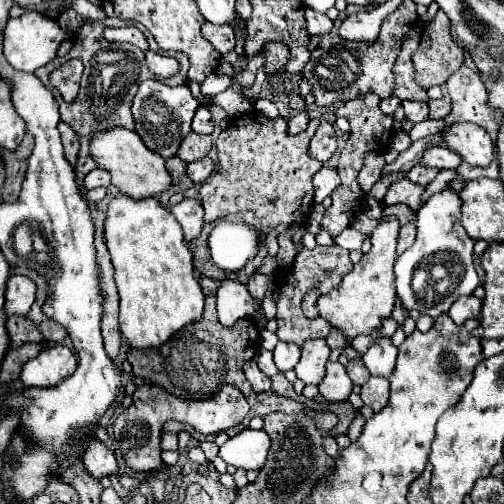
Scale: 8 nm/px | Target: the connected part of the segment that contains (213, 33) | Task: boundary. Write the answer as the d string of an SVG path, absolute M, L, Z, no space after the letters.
M205 22L201 28L201 34L205 40L209 40L213 44L213 48L219 54L227 54L235 48L235 34L229 26L217 26L217 24Z

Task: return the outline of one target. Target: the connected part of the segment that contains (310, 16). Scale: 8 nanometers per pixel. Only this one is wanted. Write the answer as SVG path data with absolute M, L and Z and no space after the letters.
M305 8L305 20L307 20L307 32L309 32L309 36L327 34L333 28L333 20L327 14L315 12L311 8Z

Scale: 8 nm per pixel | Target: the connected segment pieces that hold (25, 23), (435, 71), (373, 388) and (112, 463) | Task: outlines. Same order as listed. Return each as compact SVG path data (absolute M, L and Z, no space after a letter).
M27 12L19 18L11 18L7 22L5 28L5 48L3 54L7 58L7 62L15 68L15 70L25 70L25 72L35 72L37 68L45 66L47 62L51 62L57 56L57 48L59 44L67 38L65 30L57 24L57 20L47 18L39 12Z
M443 10L425 26L419 48L413 54L415 82L421 88L443 84L463 64L463 48L449 34L449 18Z
M371 376L367 384L361 386L361 400L373 408L373 412L379 412L389 402L389 380Z
M97 436L89 438L89 446L85 448L85 454L83 454L83 464L93 478L113 476L115 470L119 468L113 452Z

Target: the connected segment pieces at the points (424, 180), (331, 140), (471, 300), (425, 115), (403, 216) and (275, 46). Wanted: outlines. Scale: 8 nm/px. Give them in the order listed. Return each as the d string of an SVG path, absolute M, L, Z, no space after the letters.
M419 162L417 166L413 166L413 170L409 170L407 178L409 178L411 182L417 182L417 184L421 184L421 186L427 186L429 182L435 180L437 174L439 174L439 170L433 170L433 168L429 168L429 166L421 166L421 162Z
M321 122L315 136L311 138L309 156L317 158L319 162L327 162L335 154L335 148L337 148L337 136L333 126L329 122Z
M461 296L457 298L457 302L453 302L453 306L449 308L449 316L453 318L455 324L463 324L469 318L479 318L481 312L481 300L471 296Z
M405 100L401 106L405 110L405 118L411 120L413 124L423 122L423 120L429 120L429 106L427 104L413 102L413 100Z
M405 204L387 206L387 208L385 208L385 212L383 212L383 218L387 218L387 216L397 216L401 226L405 226L405 224L407 224L407 222L411 222L411 220L415 220L415 214L413 214Z
M265 42L261 52L265 52L265 64L263 64L265 72L285 70L285 60L289 56L287 46L283 46L281 42Z

